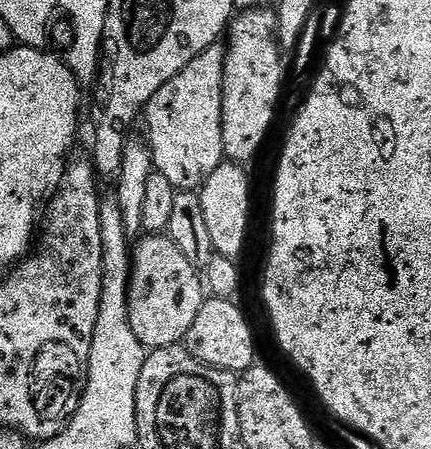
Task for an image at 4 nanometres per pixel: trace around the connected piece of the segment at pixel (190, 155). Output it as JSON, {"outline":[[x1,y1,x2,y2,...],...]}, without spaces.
{"outline":[[218,41,213,43,191,65,187,65,178,75,171,77,159,93,143,112,143,124,149,134,147,146,156,171,163,173,171,185,182,191,197,191,219,169,221,163,226,162,225,150,223,149,223,81,225,80,225,49,226,44]]}

